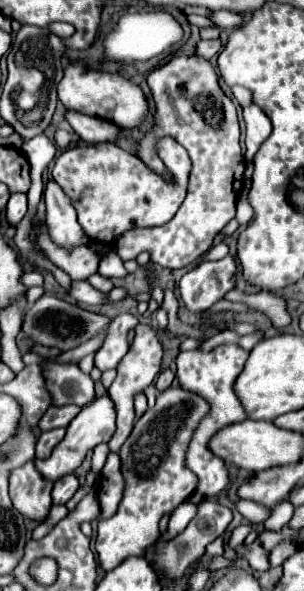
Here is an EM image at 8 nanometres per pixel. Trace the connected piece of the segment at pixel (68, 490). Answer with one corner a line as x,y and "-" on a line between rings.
74,474
62,476
62,478
54,484
54,490
52,490
52,500
54,500
54,504
66,504
66,502
76,494
78,488
80,488
80,484
78,484
78,478
76,478

